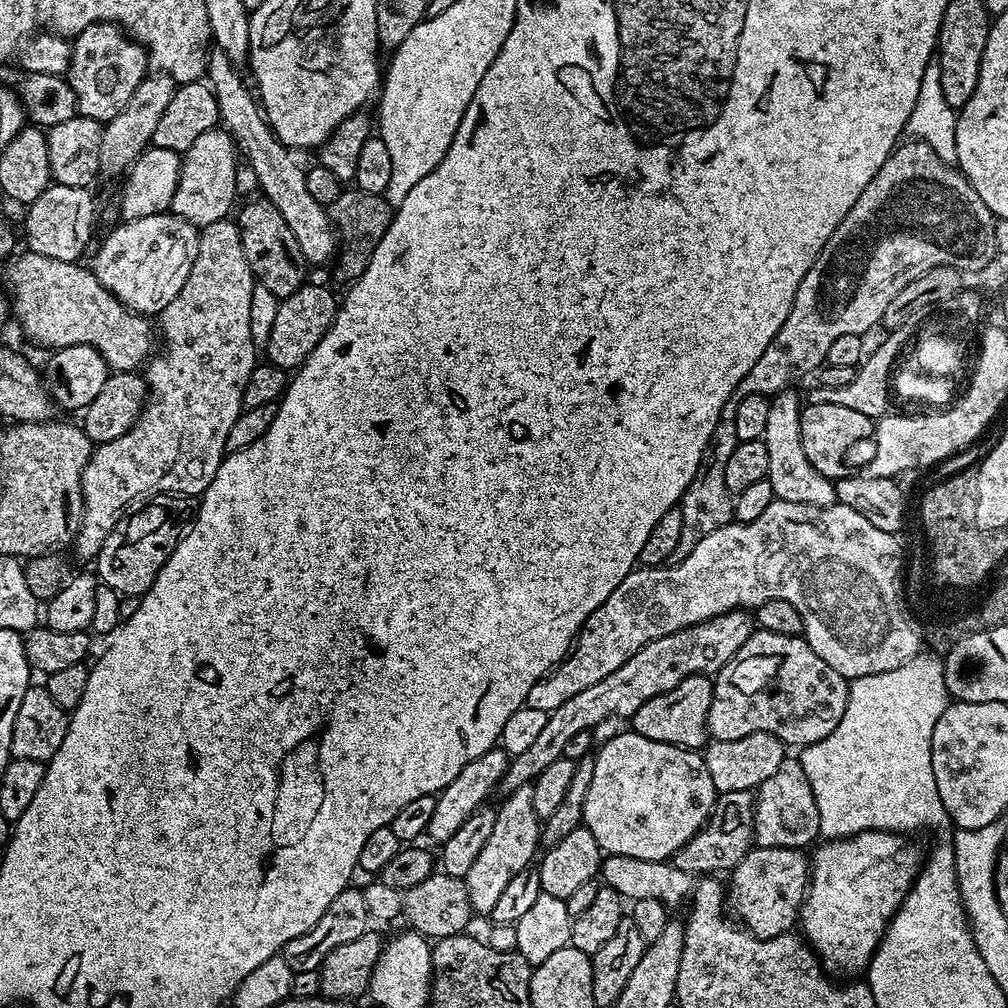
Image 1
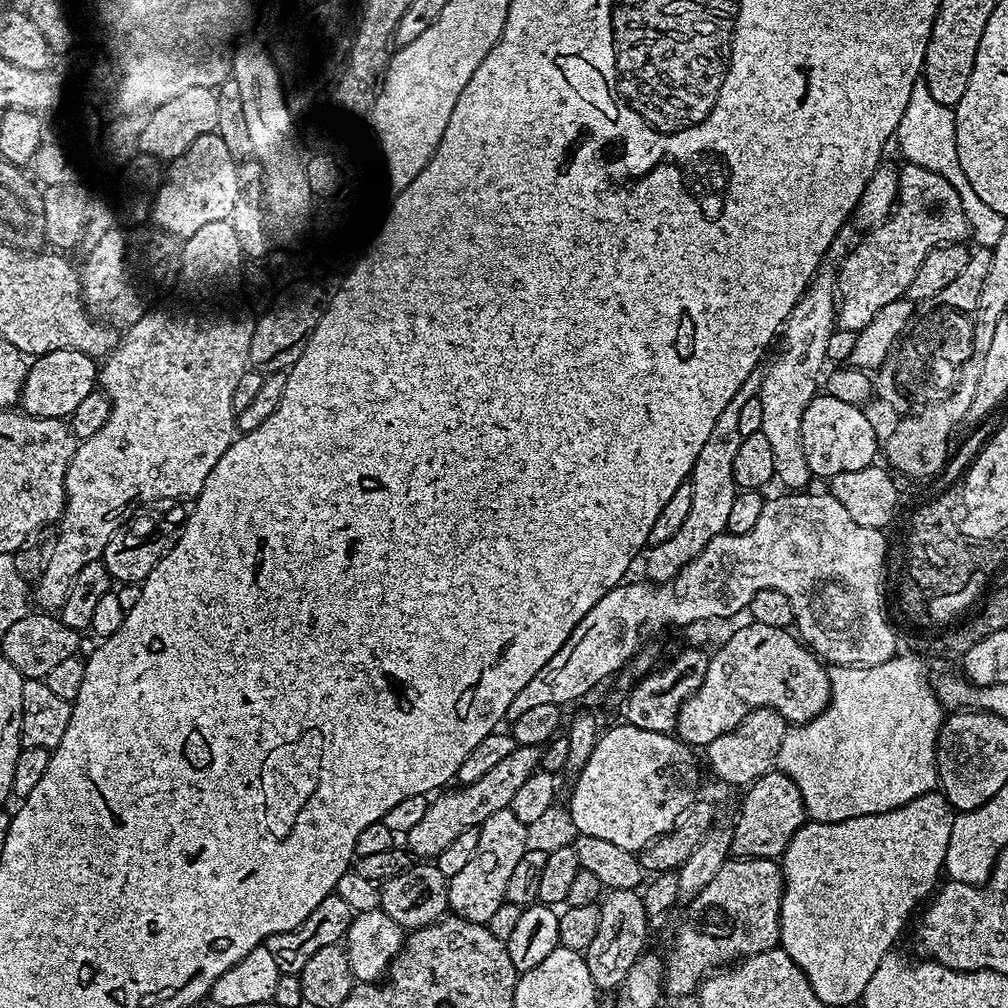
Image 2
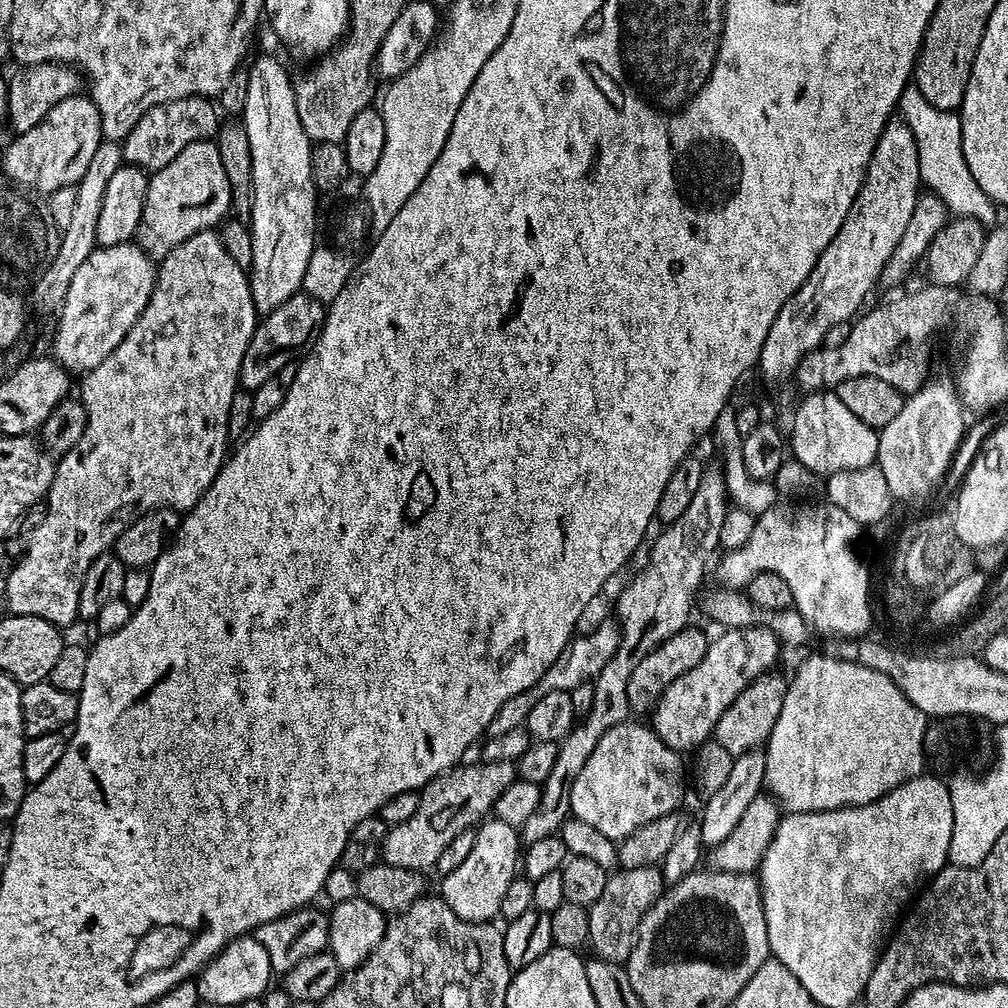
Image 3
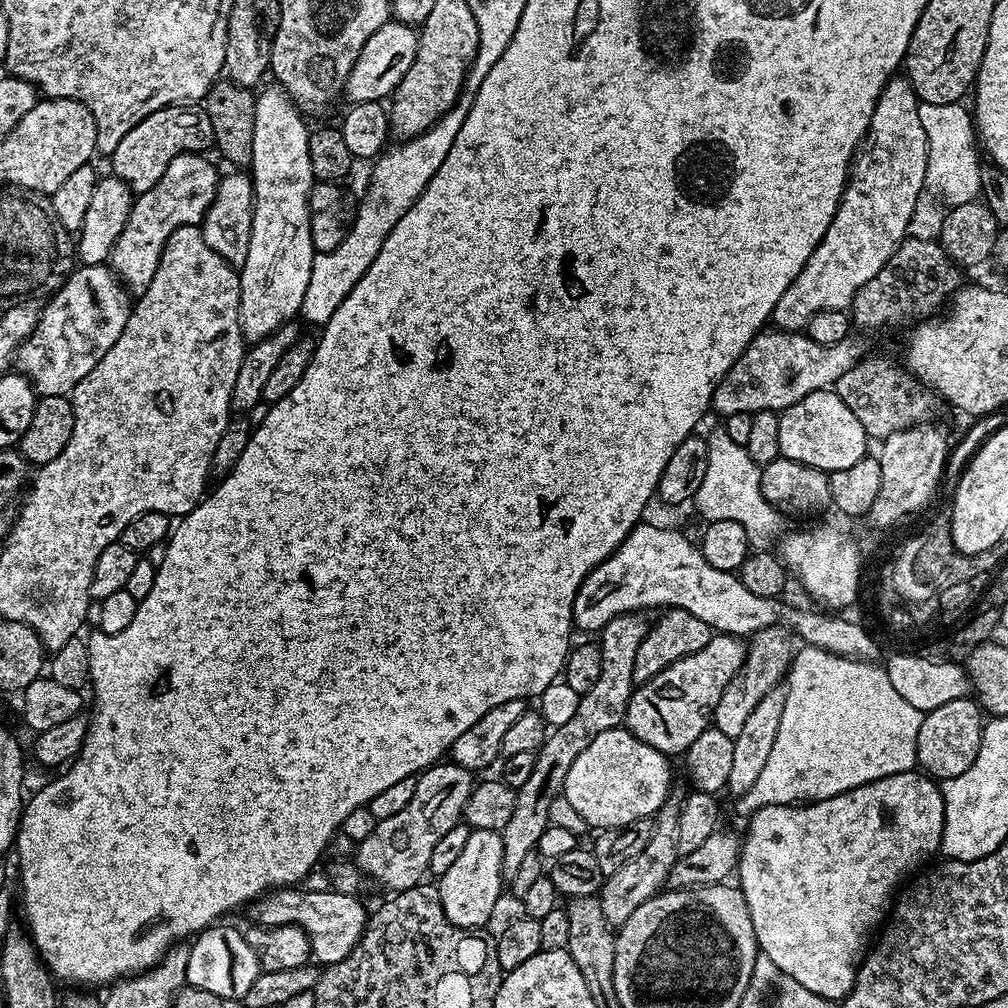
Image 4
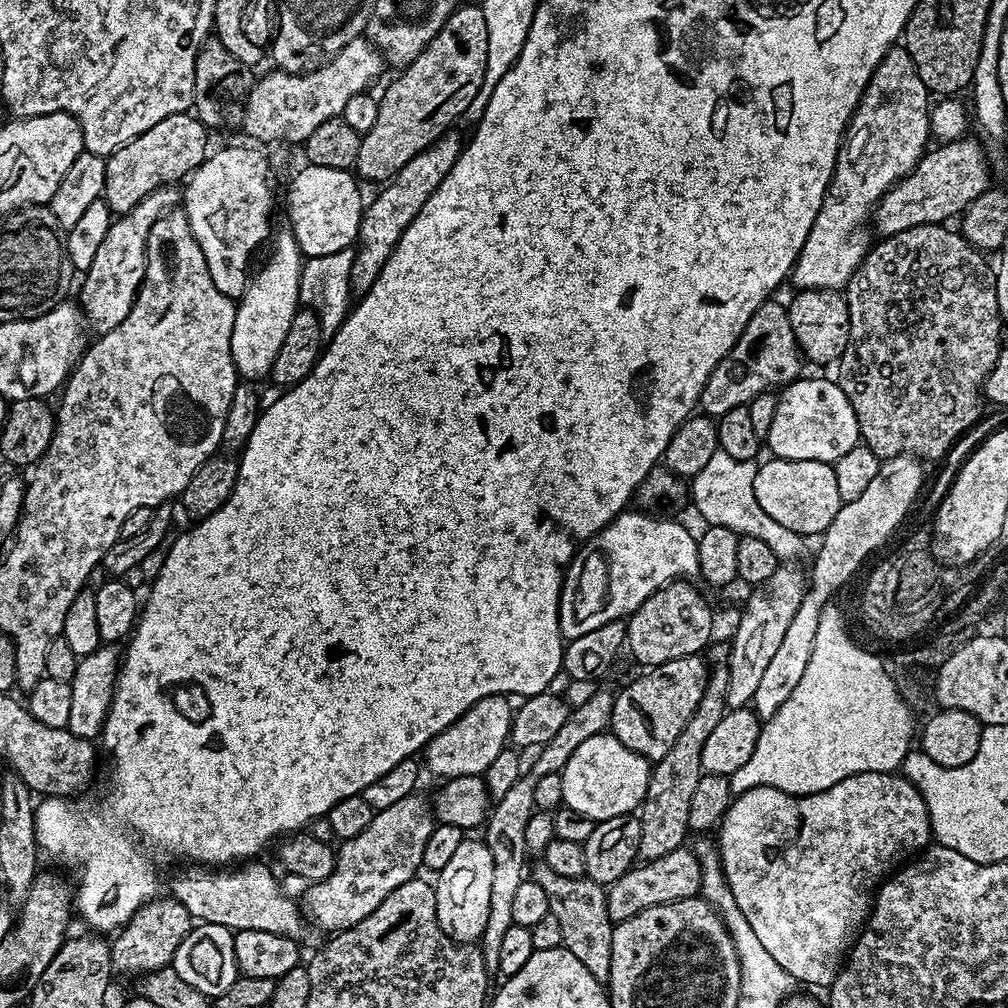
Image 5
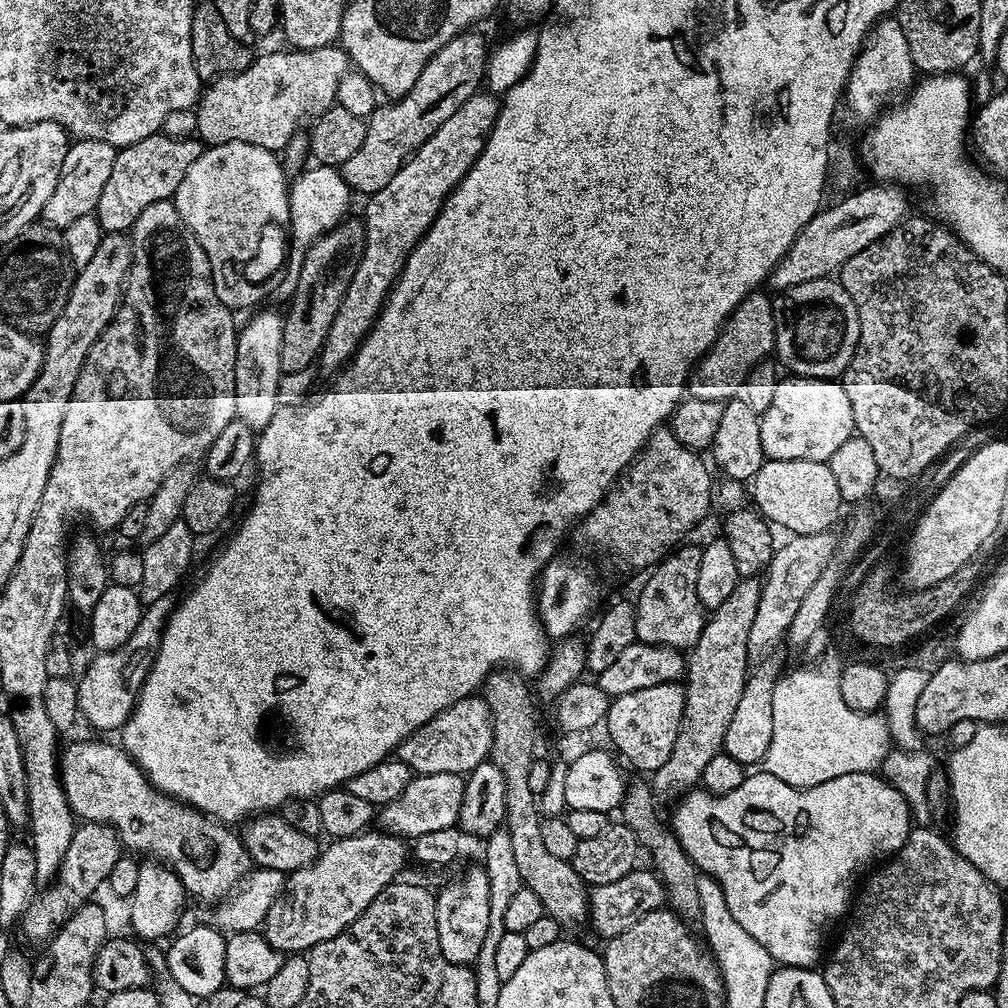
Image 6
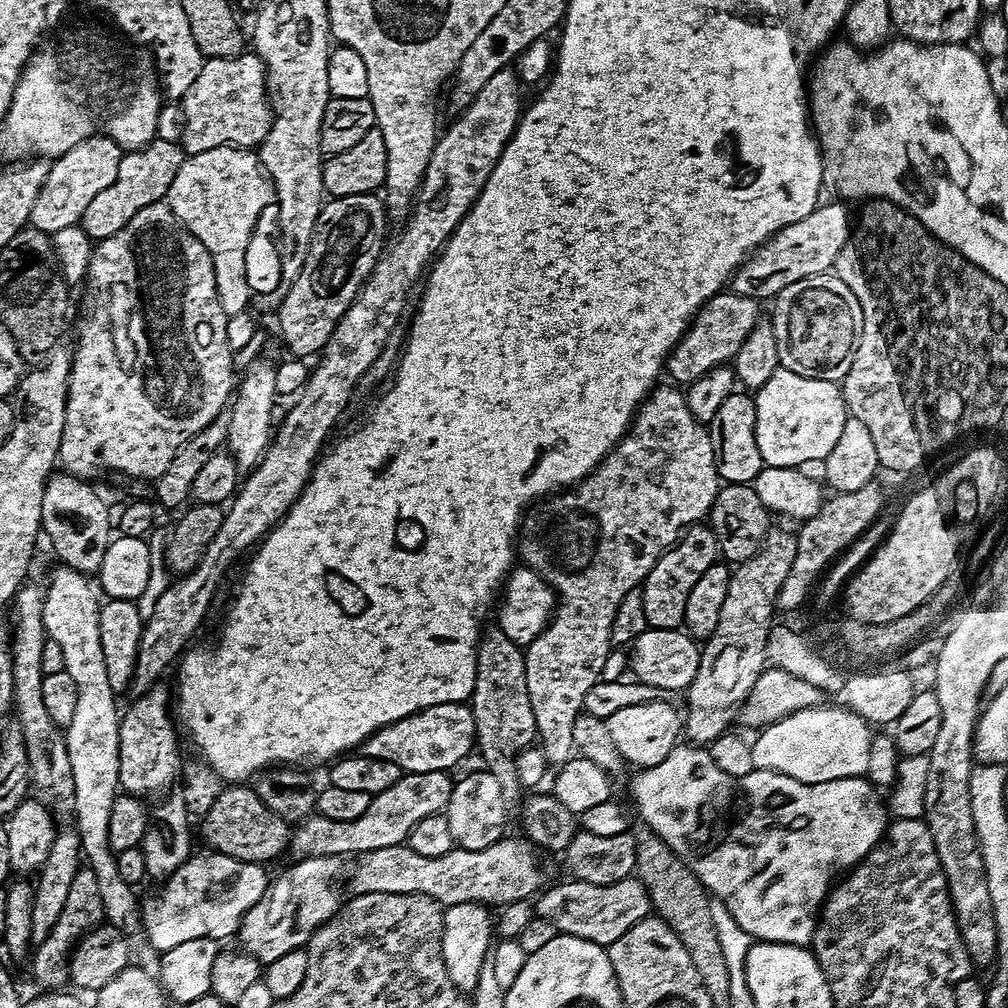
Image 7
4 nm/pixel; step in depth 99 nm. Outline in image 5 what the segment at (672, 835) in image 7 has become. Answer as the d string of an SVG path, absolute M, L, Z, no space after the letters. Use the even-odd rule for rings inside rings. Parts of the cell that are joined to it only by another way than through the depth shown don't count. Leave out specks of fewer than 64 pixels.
M890 772L854 774L850 778L842 778L842 782L830 786L826 790L815 792L809 796L794 797L789 792L774 790L770 786L751 788L739 793L733 799L723 820L718 825L721 866L724 868L724 874L730 890L733 891L734 899L738 902L738 907L742 910L742 914L746 916L746 920L750 922L755 937L762 942L767 953L778 962L779 966L782 966L783 970L786 970L786 974L793 981L799 982L801 980L804 984L817 984L821 990L827 989L831 985L846 959L846 953L856 943L856 937L865 927L868 913L872 910L876 889L884 883L886 877L893 871L894 866L899 865L905 857L912 858L923 852L925 848L929 847L932 839L932 823L928 817L926 802L922 798L922 794L907 776Z

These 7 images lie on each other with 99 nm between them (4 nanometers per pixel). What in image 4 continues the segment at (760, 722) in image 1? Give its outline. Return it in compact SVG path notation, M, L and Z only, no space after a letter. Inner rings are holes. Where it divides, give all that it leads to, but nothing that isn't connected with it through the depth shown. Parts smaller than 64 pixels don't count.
M716 634L710 642L706 642L706 646L702 646L702 650L666 666L666 670L654 674L654 678L650 678L645 684L635 685L624 715L624 724L628 731L634 734L634 738L646 742L646 746L654 746L654 750L669 758L675 757L675 752L685 753L691 743L712 724L718 698L722 698L726 686L730 686L732 679L740 672L744 665L745 651L746 644L741 637Z

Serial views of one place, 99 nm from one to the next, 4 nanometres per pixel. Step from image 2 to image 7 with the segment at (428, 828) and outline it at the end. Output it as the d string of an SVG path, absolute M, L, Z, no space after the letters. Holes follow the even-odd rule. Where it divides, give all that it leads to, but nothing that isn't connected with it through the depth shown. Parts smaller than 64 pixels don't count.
M311 856L296 860L281 876L273 875L268 889L241 918L239 951L249 952L266 966L290 950L304 948L323 924L340 911L340 879L345 879L345 861L338 856Z

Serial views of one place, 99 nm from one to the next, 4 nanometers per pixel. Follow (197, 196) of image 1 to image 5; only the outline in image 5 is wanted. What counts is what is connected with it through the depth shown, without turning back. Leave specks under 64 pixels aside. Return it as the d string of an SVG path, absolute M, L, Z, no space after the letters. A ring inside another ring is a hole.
M179 187L159 188L146 194L146 198L142 198L142 202L134 206L134 210L119 213L113 219L110 230L106 230L106 239L102 246L98 246L98 254L94 257L94 262L90 262L90 270L83 273L84 285L80 288L80 300L78 299L87 323L92 323L97 328L97 333L114 330L114 326L121 324L126 314L130 314L148 265L150 230L154 222L162 218L162 214L173 211L181 200Z

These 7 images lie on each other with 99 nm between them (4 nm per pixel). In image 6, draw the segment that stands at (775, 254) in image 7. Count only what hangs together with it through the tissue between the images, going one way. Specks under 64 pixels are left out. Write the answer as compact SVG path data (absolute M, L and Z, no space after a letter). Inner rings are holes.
M872 182L869 185L869 188L857 187L851 194L843 195L846 197L837 204L832 204L829 208L828 205L821 207L813 215L811 222L800 231L798 238L794 238L790 250L772 271L770 284L776 290L793 288L811 280L823 280L839 273L842 265L854 258L854 254L866 250L866 246L878 242L886 234L890 234L890 230L908 219L909 193L901 185L883 182Z

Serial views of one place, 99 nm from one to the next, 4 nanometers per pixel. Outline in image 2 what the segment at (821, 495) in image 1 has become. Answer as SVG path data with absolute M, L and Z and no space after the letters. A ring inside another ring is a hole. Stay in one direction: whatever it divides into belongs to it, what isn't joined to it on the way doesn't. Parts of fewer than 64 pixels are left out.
M821 270L812 277L811 284L800 295L800 301L794 306L794 310L788 316L782 329L784 345L780 353L772 360L768 369L763 369L760 377L760 391L758 393L762 402L762 426L760 432L766 434L770 441L770 447L774 449L774 470L776 480L784 483L788 490L804 490L809 487L808 480L813 479L810 466L806 462L806 450L802 446L802 414L806 414L806 406L818 395L816 379L821 376L826 368L826 342L830 342L830 334L838 320L838 280L827 270Z

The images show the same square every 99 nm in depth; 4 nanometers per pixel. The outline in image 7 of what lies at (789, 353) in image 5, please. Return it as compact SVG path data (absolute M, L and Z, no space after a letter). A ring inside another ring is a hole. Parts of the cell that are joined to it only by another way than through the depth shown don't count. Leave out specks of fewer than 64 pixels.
M731 290L719 292L717 296L710 298L692 317L692 323L682 339L668 353L667 375L672 375L677 380L673 380L677 385L687 386L702 378L702 374L735 361L742 342L746 342L746 334L750 334L756 321L761 319L760 308L761 305L754 298Z

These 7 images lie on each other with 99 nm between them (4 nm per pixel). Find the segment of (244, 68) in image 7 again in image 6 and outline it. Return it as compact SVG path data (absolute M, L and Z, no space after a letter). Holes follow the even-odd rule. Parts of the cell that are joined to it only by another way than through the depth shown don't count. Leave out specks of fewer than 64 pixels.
M329 46L287 51L268 52L265 56L257 55L252 64L246 66L246 70L229 76L217 76L203 89L194 113L196 112L196 128L200 131L199 139L205 145L250 142L254 146L262 146L266 150L280 154L287 149L293 136L297 135L299 128L296 127L304 119L307 121L313 114L325 112L336 104L338 82L342 82L344 75L350 71L348 53L343 47Z

